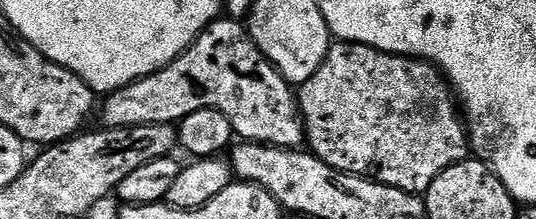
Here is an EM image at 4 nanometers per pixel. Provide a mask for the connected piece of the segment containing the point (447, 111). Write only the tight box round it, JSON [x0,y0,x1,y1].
[296,41,470,196]

